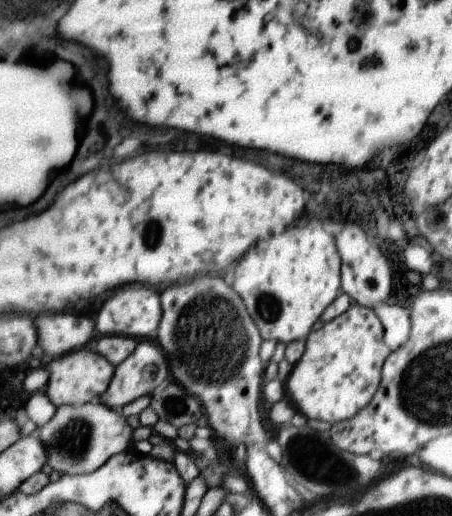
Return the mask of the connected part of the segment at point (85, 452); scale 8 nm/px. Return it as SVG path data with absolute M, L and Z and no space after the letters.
M87 403L84 405L64 405L57 408L57 412L42 430L44 442L48 444L48 464L52 466L52 470L56 470L64 475L75 476L92 473L103 468L114 456L120 455L122 452L131 450L133 447L132 426L128 424L128 420L124 414L118 414L116 410L107 405L95 403Z

